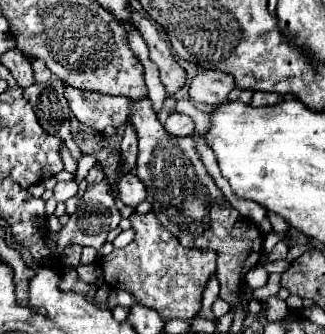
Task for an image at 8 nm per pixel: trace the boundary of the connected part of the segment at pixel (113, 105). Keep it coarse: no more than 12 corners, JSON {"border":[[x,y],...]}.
{"border":[[65,85],[71,113],[97,133],[129,123],[129,97]]}

